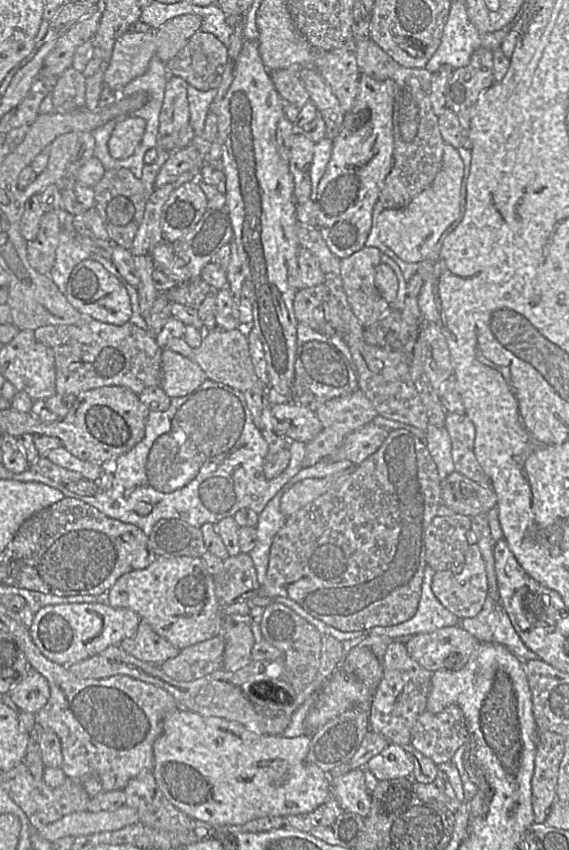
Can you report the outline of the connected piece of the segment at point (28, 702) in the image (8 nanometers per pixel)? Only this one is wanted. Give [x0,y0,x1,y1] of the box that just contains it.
[7,668,50,714]

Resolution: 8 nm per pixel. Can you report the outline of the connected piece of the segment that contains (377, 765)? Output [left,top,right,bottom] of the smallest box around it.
[366,744,414,781]

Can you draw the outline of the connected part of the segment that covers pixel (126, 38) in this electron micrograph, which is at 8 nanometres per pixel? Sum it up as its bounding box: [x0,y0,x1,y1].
[103,31,156,90]

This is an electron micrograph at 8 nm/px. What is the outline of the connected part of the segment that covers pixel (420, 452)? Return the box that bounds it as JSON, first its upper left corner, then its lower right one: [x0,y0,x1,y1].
[259,429,442,632]

